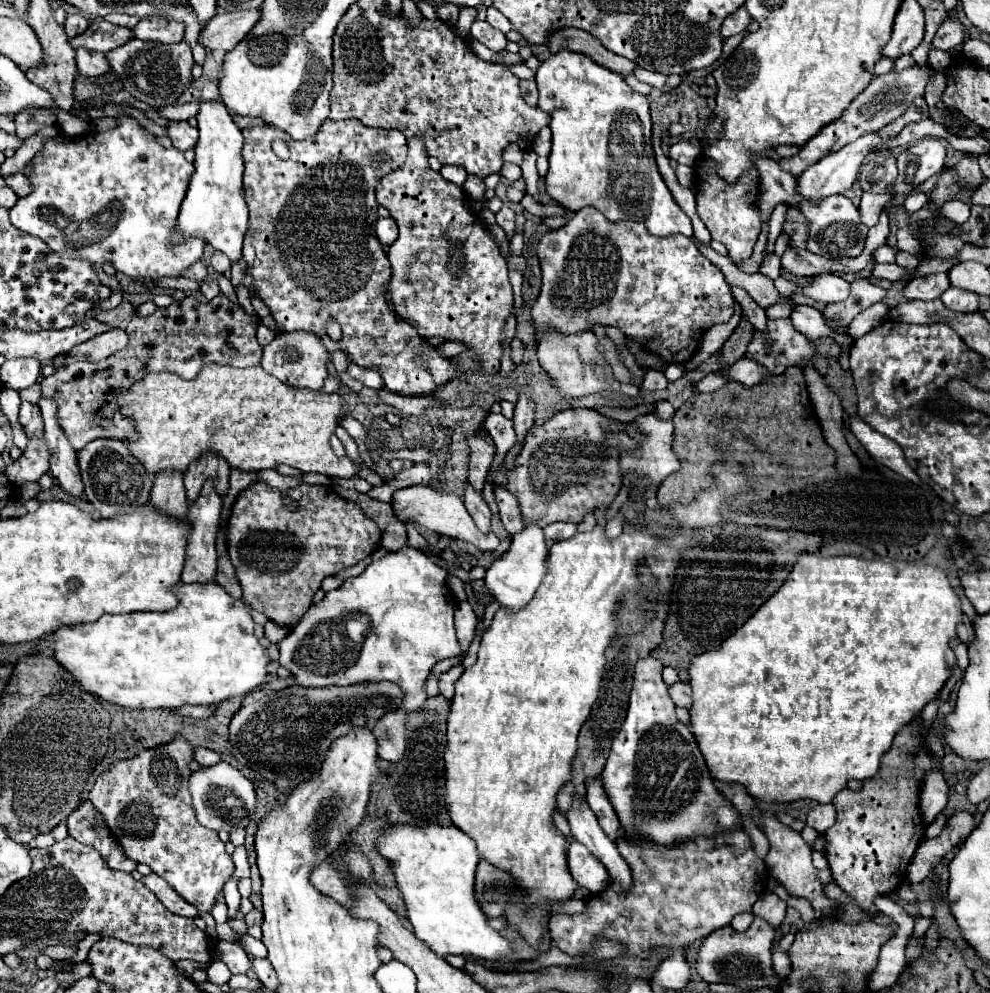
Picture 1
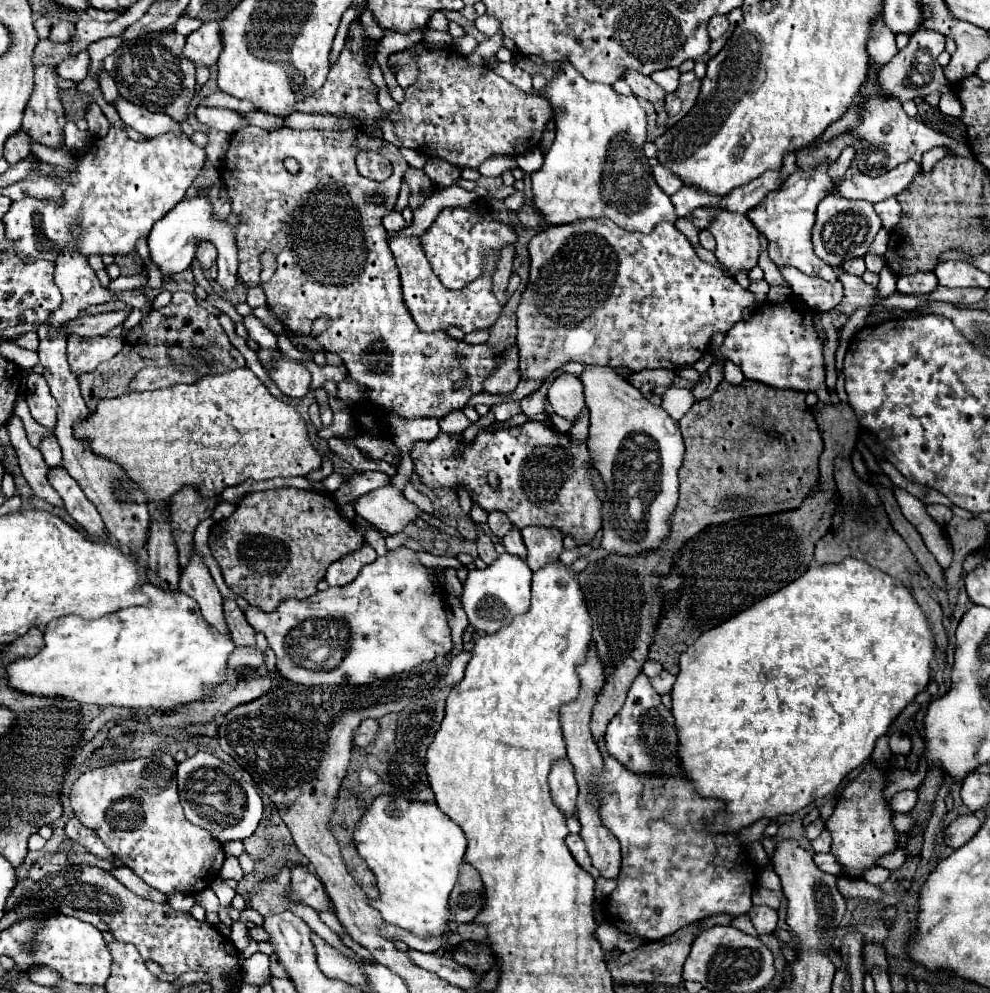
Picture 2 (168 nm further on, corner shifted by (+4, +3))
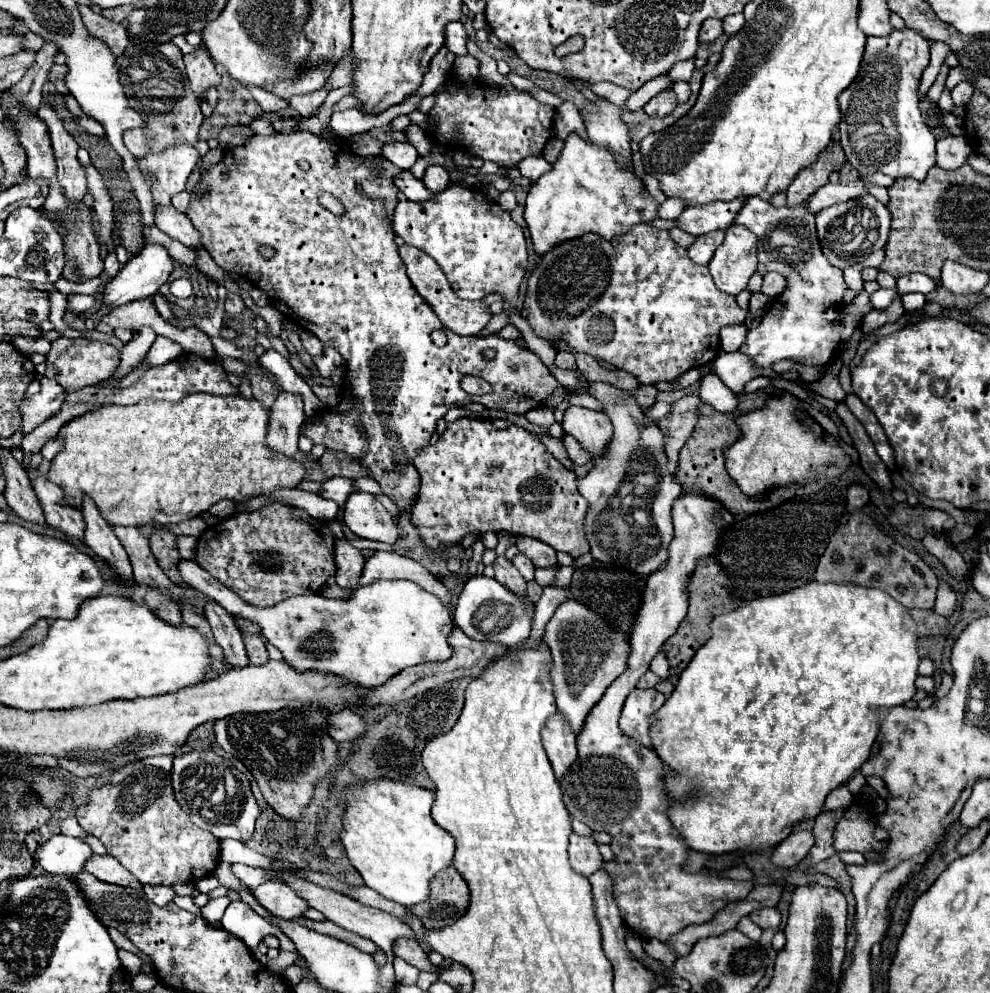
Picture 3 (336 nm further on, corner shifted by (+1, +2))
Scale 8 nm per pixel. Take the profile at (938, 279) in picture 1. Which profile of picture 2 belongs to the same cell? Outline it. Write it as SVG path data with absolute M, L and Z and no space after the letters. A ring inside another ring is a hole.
M914 273L898 279L898 291L906 295L932 293L938 287L938 279L932 273Z

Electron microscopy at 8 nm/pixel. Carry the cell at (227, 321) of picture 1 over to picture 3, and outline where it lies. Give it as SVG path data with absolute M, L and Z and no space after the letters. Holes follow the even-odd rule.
M41 376L41 390L35 396L25 396L19 404L23 414L23 432L29 434L33 428L49 420L51 416L60 410L65 398L66 391L56 381Z

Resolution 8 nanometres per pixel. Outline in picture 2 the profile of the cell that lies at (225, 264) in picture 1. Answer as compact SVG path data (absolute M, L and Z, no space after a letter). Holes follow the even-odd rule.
M198 243L196 259L200 261L200 265L202 265L204 269L208 269L208 267L216 261L216 247L214 247L212 243Z

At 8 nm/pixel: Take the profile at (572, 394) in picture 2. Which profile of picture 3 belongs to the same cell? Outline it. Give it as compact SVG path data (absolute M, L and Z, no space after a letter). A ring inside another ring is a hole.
M569 406L563 414L563 430L577 438L593 456L601 452L605 440L609 440L609 420L601 416L601 412L583 408L583 406Z

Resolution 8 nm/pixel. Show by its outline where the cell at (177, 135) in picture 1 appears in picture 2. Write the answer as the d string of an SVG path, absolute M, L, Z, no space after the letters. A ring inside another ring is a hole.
M126 99L112 101L112 107L118 111L120 119L126 125L148 138L164 135L164 133L180 133L180 123L176 123L164 113L150 113L148 109L132 105Z

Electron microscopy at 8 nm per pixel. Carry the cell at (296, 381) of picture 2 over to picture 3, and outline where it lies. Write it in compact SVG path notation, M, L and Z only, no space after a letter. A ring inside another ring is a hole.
M281 392L271 408L269 434L265 438L265 442L269 442L269 448L273 448L273 452L295 456L299 452L297 438L303 420L305 412L303 412L301 394Z

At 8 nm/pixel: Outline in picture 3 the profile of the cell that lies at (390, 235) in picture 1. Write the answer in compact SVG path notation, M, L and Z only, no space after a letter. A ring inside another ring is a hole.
M449 186L423 204L399 202L393 214L393 230L441 266L459 298L481 300L489 292L499 292L507 302L517 302L519 284L527 270L523 228L481 190Z

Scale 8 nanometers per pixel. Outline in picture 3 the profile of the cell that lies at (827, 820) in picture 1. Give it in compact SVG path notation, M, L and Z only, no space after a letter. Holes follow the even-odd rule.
M799 830L799 832L791 832L781 844L777 844L775 852L773 852L773 862L777 866L793 866L799 860L803 860L809 850L813 848L813 832L811 830Z

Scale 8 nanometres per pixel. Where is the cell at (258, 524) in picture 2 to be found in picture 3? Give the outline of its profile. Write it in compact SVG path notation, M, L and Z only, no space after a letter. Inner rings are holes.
M281 502L267 504L253 512L237 512L225 520L221 520L215 528L207 528L197 542L195 560L225 584L229 590L237 592L245 602L267 608L295 594L319 594L327 580L335 576L335 560L333 560L333 532L329 522L315 520L307 514L307 510L297 506L285 506Z

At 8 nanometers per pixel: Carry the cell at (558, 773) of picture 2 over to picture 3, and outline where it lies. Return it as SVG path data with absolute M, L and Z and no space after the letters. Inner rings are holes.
M559 712L551 716L543 728L543 746L557 780L561 780L577 760L577 746L573 732L565 728L565 720L561 720Z

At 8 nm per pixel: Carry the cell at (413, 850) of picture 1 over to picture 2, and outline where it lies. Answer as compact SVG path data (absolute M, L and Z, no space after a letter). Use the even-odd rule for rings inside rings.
M380 795L370 803L368 811L362 815L360 823L356 825L354 843L356 843L358 855L364 859L364 863L376 877L380 899L384 903L384 907L376 907L376 909L388 923L400 925L420 937L442 935L446 931L452 931L452 925L448 923L448 917L450 917L448 897L452 887L456 885L458 867L464 861L466 839L460 835L458 825L454 825L438 809L436 803L408 801L396 795Z

